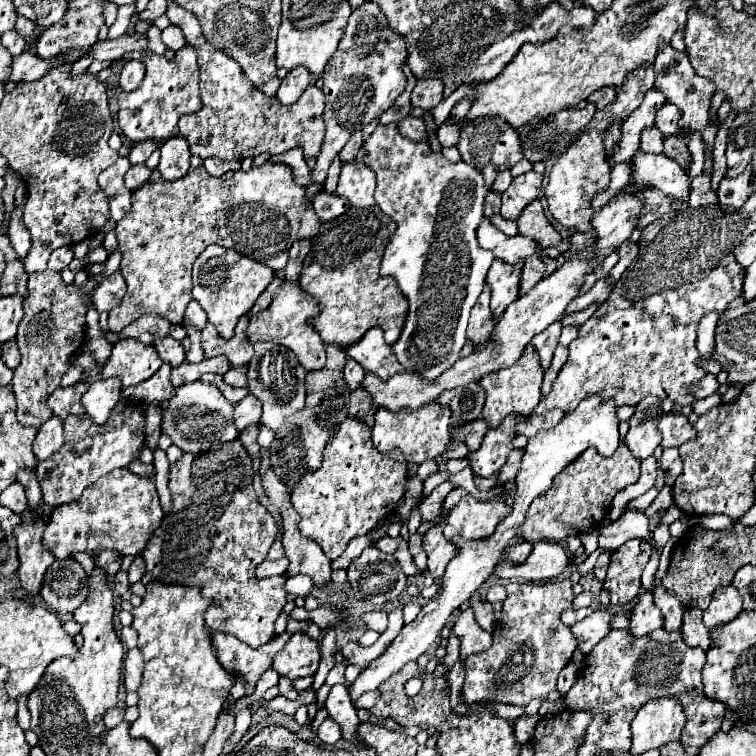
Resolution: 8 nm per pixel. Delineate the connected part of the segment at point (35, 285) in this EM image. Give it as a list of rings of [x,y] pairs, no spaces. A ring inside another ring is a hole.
[[[52,270],[30,274],[28,292],[30,294],[24,300],[24,318],[20,320],[16,334],[22,362],[14,370],[12,388],[18,402],[16,420],[22,426],[32,426],[38,430],[52,416],[50,408],[46,406],[46,398],[60,386],[60,378],[70,366],[70,356],[86,340],[86,306],[80,300],[82,290],[74,284],[66,286],[60,272]]]

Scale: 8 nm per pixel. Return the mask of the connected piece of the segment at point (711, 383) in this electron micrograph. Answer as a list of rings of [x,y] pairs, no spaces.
[[[706,374],[698,384],[692,384],[692,394],[696,396],[696,398],[706,398],[706,396],[710,396],[710,394],[714,394],[716,390],[718,390],[718,380],[716,380],[716,376],[712,376],[712,374]]]

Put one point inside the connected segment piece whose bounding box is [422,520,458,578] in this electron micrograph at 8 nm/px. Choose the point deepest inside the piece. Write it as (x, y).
(440, 550)

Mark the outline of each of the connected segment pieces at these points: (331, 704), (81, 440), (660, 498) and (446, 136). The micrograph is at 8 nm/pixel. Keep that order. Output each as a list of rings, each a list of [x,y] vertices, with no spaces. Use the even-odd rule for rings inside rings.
[[[337,684],[332,686],[325,701],[325,708],[329,716],[342,728],[342,738],[350,742],[358,742],[356,736],[356,726],[358,726],[358,716],[356,708],[350,702],[347,684]]]
[[[120,400],[106,424],[98,426],[88,418],[64,420],[64,446],[48,460],[38,462],[36,478],[42,488],[42,502],[48,506],[60,506],[74,502],[82,496],[84,488],[116,468],[126,468],[138,458],[144,446],[144,410],[138,404]]]
[[[665,485],[653,501],[653,503],[644,511],[646,516],[648,518],[651,518],[656,513],[658,513],[662,509],[662,507],[664,510],[667,510],[672,504],[674,504],[672,492],[672,486]]]
[[[448,120],[437,129],[437,138],[443,147],[456,146],[459,135],[459,129],[452,126]]]

